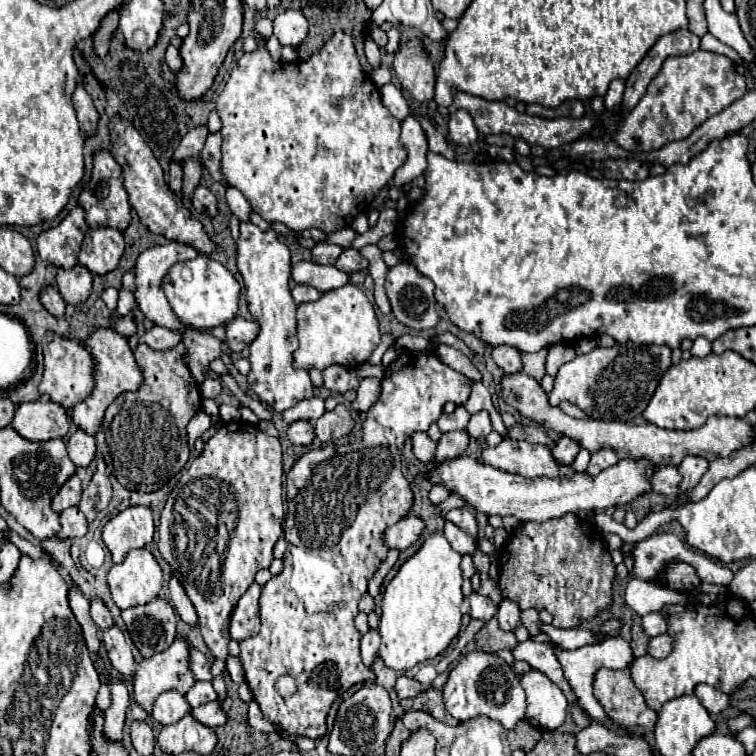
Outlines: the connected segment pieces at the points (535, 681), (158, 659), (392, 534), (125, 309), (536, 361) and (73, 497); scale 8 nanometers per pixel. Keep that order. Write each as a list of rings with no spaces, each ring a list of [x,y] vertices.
[[[530,669],[520,679],[528,697],[526,721],[542,731],[554,731],[565,722],[567,699],[561,689],[545,675]]]
[[[176,637],[174,643],[162,651],[162,653],[156,653],[154,657],[150,659],[144,659],[140,665],[136,665],[136,673],[134,673],[134,699],[150,713],[152,711],[152,705],[156,701],[156,697],[164,691],[170,691],[170,689],[176,689],[180,691],[182,695],[188,693],[188,689],[196,683],[194,675],[192,675],[192,669],[190,669],[190,641],[186,637]]]
[[[406,515],[404,519],[400,519],[396,525],[388,527],[384,541],[390,549],[408,549],[410,545],[414,545],[420,535],[424,531],[424,519],[418,515]]]
[[[120,289],[120,299],[118,299],[118,307],[116,307],[114,315],[116,315],[116,317],[126,317],[126,315],[134,309],[134,305],[136,305],[134,295],[132,295],[130,291]]]
[[[540,349],[536,353],[520,353],[522,355],[522,371],[530,377],[534,377],[536,381],[540,381],[544,377],[544,365],[546,365],[546,355],[548,349]]]
[[[72,475],[64,487],[56,493],[56,497],[52,499],[52,509],[62,513],[64,509],[72,507],[72,505],[78,505],[80,503],[80,495],[82,495],[82,487],[80,487],[80,479],[78,475]]]

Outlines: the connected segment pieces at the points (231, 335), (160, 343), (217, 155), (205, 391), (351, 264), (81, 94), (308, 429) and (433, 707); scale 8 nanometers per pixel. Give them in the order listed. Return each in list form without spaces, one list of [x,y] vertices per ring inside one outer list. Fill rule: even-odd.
[[[236,317],[234,321],[230,321],[226,325],[226,343],[228,345],[246,345],[248,347],[256,339],[258,333],[260,333],[260,325],[256,321]]]
[[[158,325],[140,337],[140,343],[150,345],[152,349],[172,349],[178,345],[178,341],[182,341],[182,335],[178,331],[170,331]]]
[[[220,132],[210,133],[210,135],[206,137],[206,143],[204,143],[204,149],[202,149],[200,159],[202,159],[202,163],[208,167],[210,175],[212,175],[216,181],[220,181],[220,183],[226,185],[226,181],[224,181],[224,177],[222,177],[222,173],[220,173],[220,161],[222,161],[220,145],[222,145]]]
[[[208,377],[208,379],[202,383],[200,389],[202,389],[202,397],[204,397],[204,399],[216,399],[216,397],[222,393],[222,381]]]
[[[346,247],[342,251],[342,255],[338,257],[336,261],[336,267],[344,273],[354,273],[354,271],[362,271],[362,269],[368,269],[368,261],[360,255],[358,249],[352,249],[352,247]]]
[[[76,87],[74,95],[72,95],[72,103],[74,103],[74,109],[78,113],[78,121],[80,121],[80,127],[86,135],[94,135],[96,133],[96,127],[98,127],[98,111],[90,99],[90,95],[86,93],[84,87]]]
[[[296,421],[288,429],[288,439],[294,445],[310,445],[314,439],[314,427],[310,421]]]
[[[426,691],[414,697],[411,710],[425,711],[430,715],[434,715],[438,721],[444,721],[444,723],[450,723],[450,725],[458,723],[456,719],[450,719],[446,715],[446,709],[444,709],[444,703],[442,703],[442,691],[434,691],[432,695]]]

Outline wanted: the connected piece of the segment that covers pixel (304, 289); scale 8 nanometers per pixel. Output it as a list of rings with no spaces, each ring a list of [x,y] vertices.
[[[296,285],[292,289],[292,297],[296,303],[304,303],[304,301],[316,301],[322,295],[322,291],[316,291],[314,287],[308,285]]]

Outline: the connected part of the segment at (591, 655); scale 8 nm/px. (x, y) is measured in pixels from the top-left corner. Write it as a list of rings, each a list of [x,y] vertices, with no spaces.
[[[610,637],[610,639],[604,639],[602,643],[596,643],[596,645],[584,645],[576,651],[564,651],[560,647],[556,647],[556,655],[558,655],[558,661],[564,669],[564,677],[568,679],[570,687],[574,689],[574,693],[578,695],[578,703],[582,709],[586,709],[586,713],[596,719],[598,723],[604,723],[608,729],[612,729],[616,735],[622,735],[622,737],[628,737],[626,731],[622,731],[620,727],[616,727],[612,723],[612,719],[606,715],[606,711],[602,709],[602,705],[596,701],[594,693],[592,693],[592,683],[594,683],[594,675],[598,673],[598,669],[602,667],[608,667],[608,669],[626,669],[630,663],[632,663],[632,649],[628,645],[628,641],[624,641],[622,637]]]

